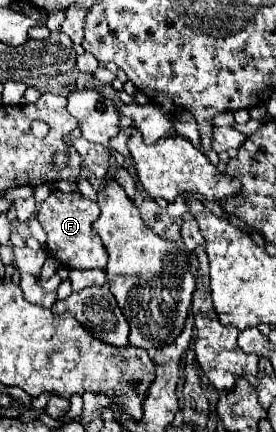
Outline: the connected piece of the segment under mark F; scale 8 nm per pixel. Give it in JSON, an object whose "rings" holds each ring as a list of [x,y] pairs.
{"rings":[[[52,191],[50,197],[40,205],[38,221],[48,235],[48,255],[58,259],[70,269],[104,269],[106,267],[106,249],[102,241],[92,231],[92,221],[100,215],[98,203],[82,197],[80,193],[60,193]]]}

